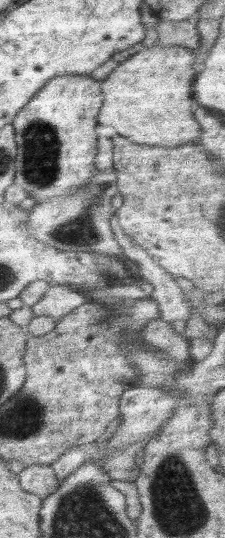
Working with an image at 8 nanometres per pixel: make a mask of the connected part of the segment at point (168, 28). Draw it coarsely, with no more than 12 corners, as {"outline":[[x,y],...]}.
{"outline":[[194,16],[183,22],[160,20],[158,45],[196,53],[200,35]]}

